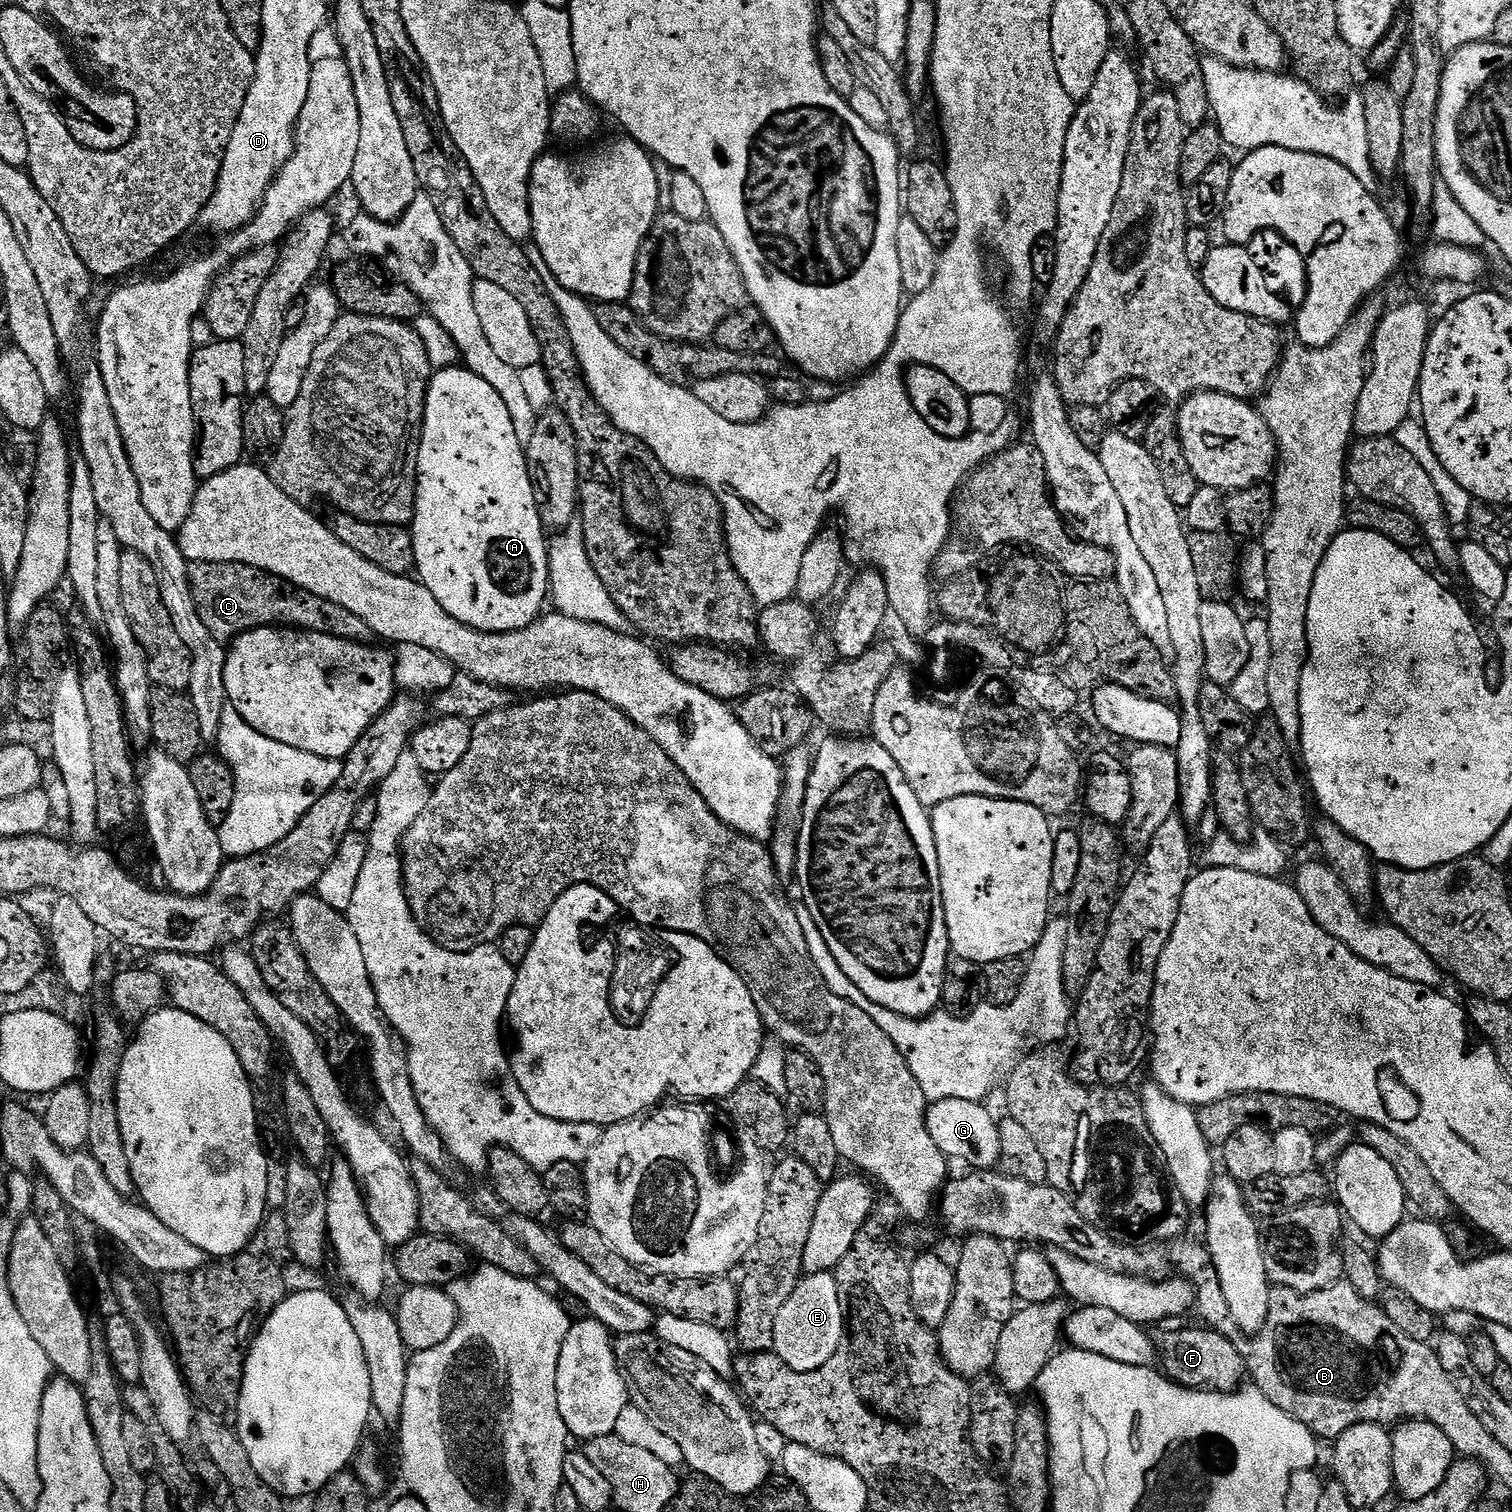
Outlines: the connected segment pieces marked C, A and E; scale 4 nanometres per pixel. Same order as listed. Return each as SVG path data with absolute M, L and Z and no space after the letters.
M192 562L188 566L188 577L194 594L194 606L198 606L198 614L202 622L206 622L206 630L210 630L210 634L214 634L214 638L221 642L231 642L255 628L273 626L287 626L302 632L317 632L357 642L369 639L370 633L362 618L266 570L245 564Z
M453 366L439 369L428 383L428 393L424 403L424 429L418 450L418 466L416 467L416 513L410 525L414 542L414 558L416 559L415 575L421 584L438 598L442 610L450 614L450 618L458 618L466 626L483 632L517 632L539 620L545 611L544 603L550 600L550 573L548 571L549 541L544 541L546 529L539 514L539 502L536 501L535 486L532 485L530 470L527 468L525 445L514 434L514 421L510 419L510 410L506 410L506 402L486 378L478 378L466 366Z
M819 1272L813 1276L805 1275L794 1294L786 1298L786 1306L778 1310L774 1318L772 1347L790 1370L809 1372L830 1362L834 1350L838 1350L842 1342L843 1333L842 1302L838 1298L836 1277L832 1272Z

